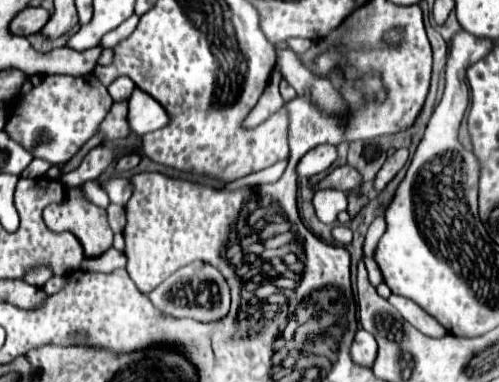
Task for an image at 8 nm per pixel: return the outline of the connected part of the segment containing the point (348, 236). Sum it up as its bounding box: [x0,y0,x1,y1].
[332,225,352,245]

